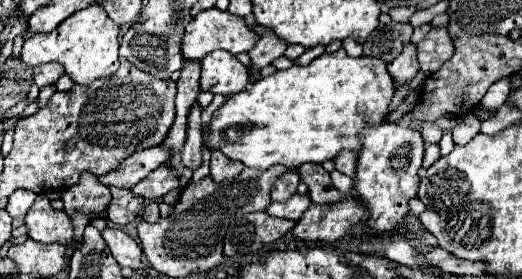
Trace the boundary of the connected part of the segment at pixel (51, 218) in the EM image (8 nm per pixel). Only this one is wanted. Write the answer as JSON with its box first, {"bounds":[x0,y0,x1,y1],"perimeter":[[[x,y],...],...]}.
{"bounds":[28,195,82,249],"perimeter":[[[38,195],[28,211],[28,237],[38,243],[72,245],[74,249],[82,245],[82,239],[74,239],[72,221],[62,211],[52,209],[46,195]]]}

